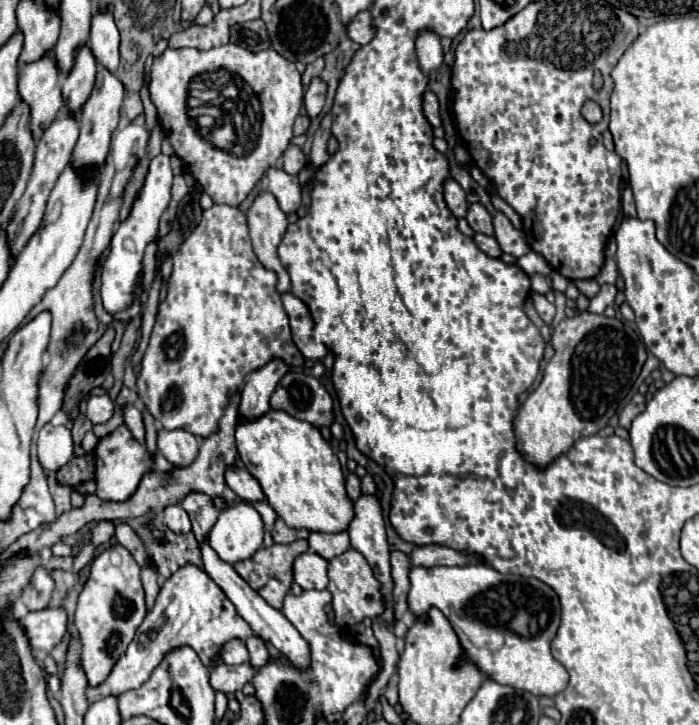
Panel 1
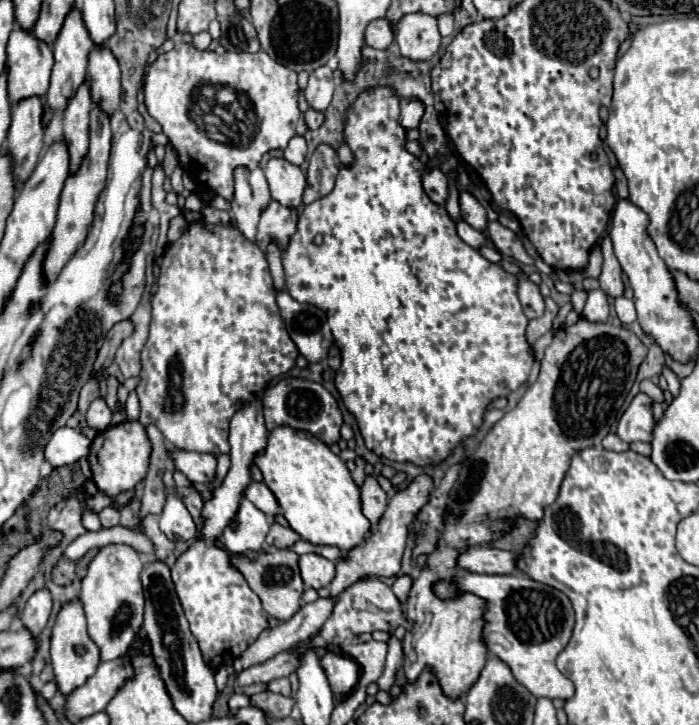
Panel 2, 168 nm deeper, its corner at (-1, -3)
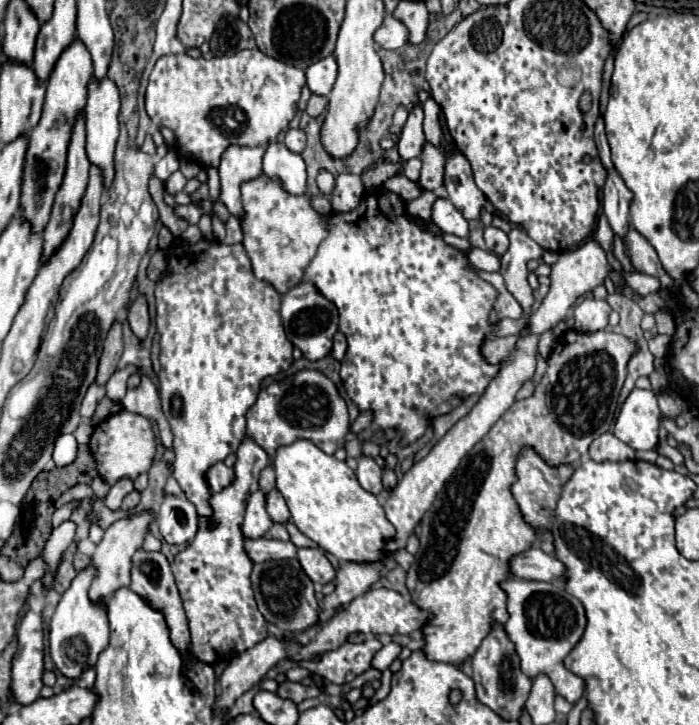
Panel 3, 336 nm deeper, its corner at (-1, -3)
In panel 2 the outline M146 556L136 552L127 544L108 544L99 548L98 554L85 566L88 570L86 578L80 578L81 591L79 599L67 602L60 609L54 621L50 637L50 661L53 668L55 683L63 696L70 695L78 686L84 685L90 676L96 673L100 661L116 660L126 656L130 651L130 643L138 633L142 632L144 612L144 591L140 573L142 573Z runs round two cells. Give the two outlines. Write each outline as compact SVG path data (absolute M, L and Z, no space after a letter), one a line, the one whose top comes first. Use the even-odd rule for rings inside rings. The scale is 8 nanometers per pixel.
M115 543L99 548L98 554L85 566L88 574L86 578L80 578L79 599L85 612L88 634L98 645L101 661L126 656L130 643L142 632L145 600L140 573L146 559L131 546Z
M80 599L67 602L60 609L52 627L49 653L55 683L63 696L70 695L70 692L84 685L96 673L101 661L100 651L88 634L87 620Z

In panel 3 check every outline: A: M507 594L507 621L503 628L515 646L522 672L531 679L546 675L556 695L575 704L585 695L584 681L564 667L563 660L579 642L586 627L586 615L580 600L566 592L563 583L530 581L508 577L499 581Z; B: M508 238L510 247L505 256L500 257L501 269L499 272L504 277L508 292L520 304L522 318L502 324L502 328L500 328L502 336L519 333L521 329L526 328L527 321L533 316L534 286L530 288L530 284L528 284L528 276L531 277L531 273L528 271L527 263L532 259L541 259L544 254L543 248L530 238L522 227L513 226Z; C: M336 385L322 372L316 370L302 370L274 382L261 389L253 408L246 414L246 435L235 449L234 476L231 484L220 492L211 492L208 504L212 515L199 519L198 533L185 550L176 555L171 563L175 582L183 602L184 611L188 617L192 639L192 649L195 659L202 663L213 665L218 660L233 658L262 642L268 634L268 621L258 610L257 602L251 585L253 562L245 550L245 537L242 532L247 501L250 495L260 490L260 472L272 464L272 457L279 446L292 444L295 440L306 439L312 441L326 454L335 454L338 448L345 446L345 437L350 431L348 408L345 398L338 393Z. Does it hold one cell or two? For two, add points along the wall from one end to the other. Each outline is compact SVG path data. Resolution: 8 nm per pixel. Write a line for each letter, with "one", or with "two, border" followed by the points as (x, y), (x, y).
A: one
B: one
C: two, border (246, 435), (250, 435), (271, 458)

